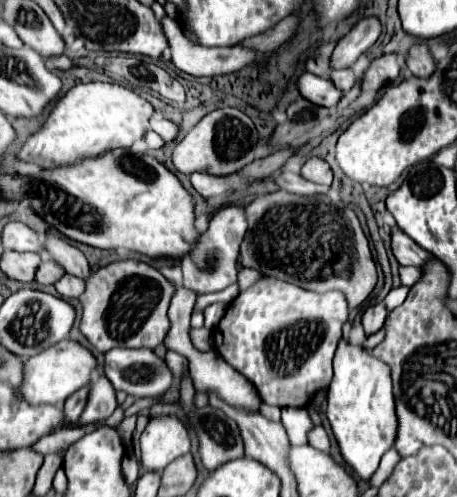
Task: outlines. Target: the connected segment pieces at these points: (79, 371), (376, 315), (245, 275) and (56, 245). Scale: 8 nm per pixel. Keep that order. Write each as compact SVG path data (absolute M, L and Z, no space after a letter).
M61 340L59 344L53 344L51 348L39 352L37 356L23 360L23 388L21 394L27 404L39 406L39 404L55 404L63 406L63 402L91 382L91 372L95 370L97 362L93 354L83 348L81 344L73 340Z
M379 302L375 306L369 306L361 316L361 324L365 328L365 334L369 336L369 334L379 332L385 324L385 318L387 318L387 308L385 308L383 302Z
M245 268L245 270L239 270L239 274L237 274L237 284L239 284L239 290L243 290L243 288L249 288L255 280L259 280L261 276L259 276L259 272L251 272L249 268Z
M49 236L45 240L45 250L53 256L55 262L59 262L63 266L63 270L67 274L73 274L81 280L87 282L89 278L89 264L83 256L81 250L77 250L75 246L71 246L69 242L65 242L63 238L57 238L57 236Z

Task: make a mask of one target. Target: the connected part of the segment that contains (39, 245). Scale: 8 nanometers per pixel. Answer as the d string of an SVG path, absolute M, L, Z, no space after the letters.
M9 222L3 228L3 246L5 246L5 250L45 254L41 236L35 230L31 230L29 226L21 224L21 222Z

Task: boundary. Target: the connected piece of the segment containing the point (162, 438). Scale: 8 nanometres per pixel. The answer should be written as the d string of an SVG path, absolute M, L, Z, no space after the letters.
M175 416L153 418L141 434L143 472L163 472L167 464L191 450L187 428Z

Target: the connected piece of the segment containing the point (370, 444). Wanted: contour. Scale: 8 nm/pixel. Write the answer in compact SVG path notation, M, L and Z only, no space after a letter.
M341 340L333 358L333 370L335 374L329 384L325 414L343 460L361 480L369 480L377 470L381 456L395 440L395 402L389 368L361 346L351 346Z

